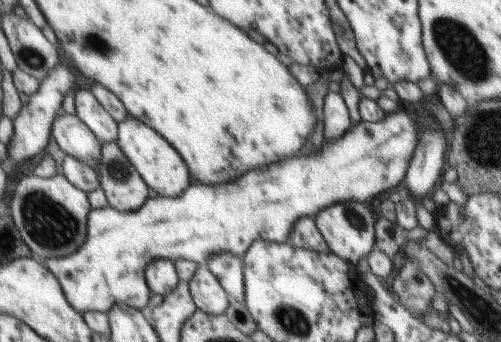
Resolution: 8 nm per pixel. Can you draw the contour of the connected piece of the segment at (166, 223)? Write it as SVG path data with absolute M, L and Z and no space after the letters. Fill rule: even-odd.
M399 105L395 112L385 114L377 124L369 121L355 123L343 138L323 144L319 152L307 156L299 154L265 168L255 168L239 180L218 185L197 181L181 196L150 198L135 211L123 211L113 206L93 209L90 212L86 243L73 255L47 259L45 264L58 276L66 297L83 316L89 311L108 313L115 305L145 308L151 300L152 292L146 280L146 268L157 259L171 259L174 262L183 259L201 266L221 253L244 258L256 240L289 242L293 228L301 216L314 217L322 209L351 200L368 205L371 198L397 186L403 180L407 162L411 162L413 146L417 145L417 132L416 120L407 109Z

